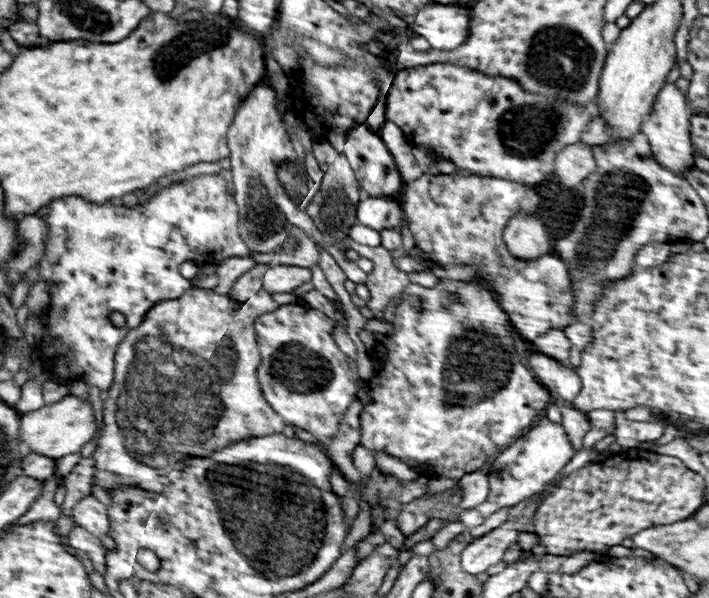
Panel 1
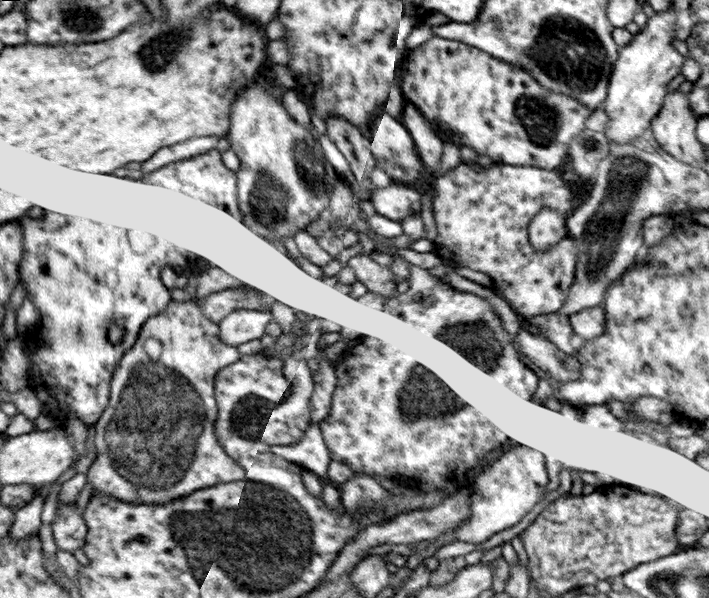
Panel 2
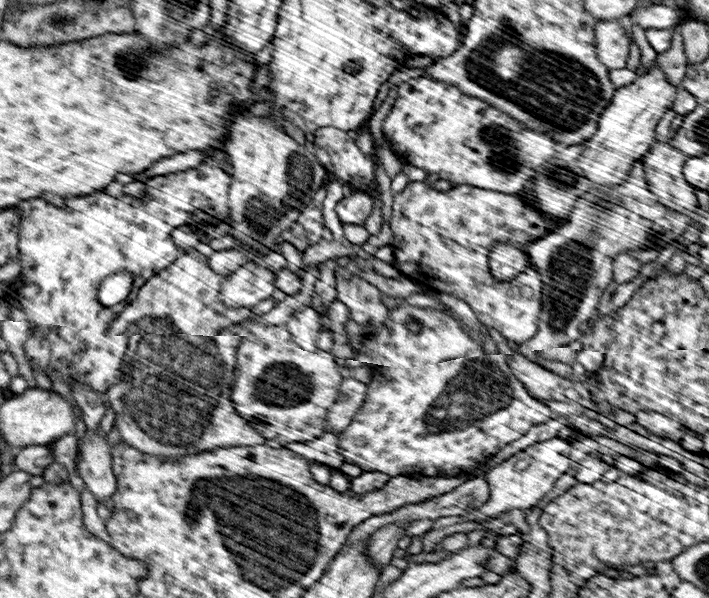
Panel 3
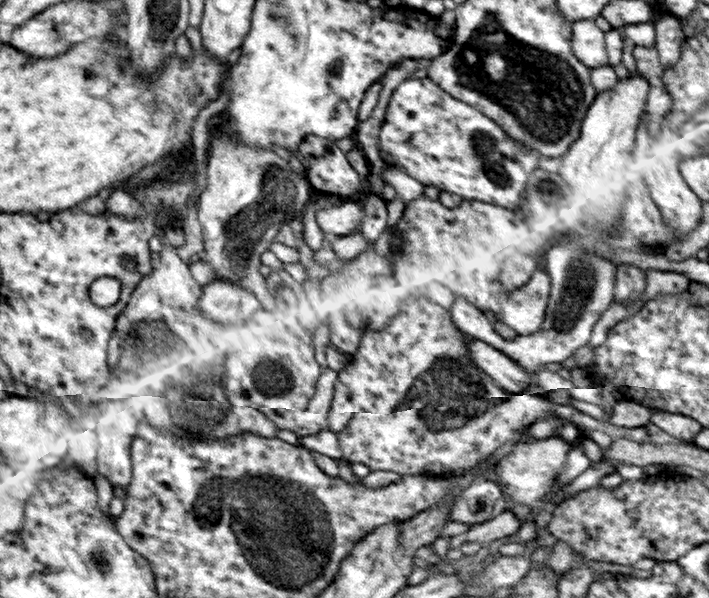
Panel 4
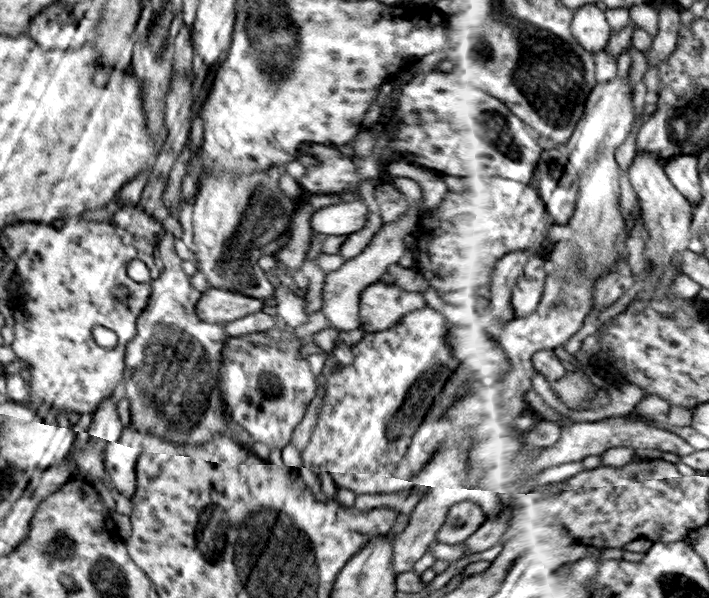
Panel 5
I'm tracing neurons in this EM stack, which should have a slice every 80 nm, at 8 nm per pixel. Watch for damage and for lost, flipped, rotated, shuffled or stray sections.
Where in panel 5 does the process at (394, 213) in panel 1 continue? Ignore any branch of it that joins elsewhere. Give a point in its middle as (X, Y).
(344, 219)

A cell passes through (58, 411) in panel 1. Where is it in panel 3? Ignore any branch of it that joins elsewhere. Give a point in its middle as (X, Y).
(34, 419)

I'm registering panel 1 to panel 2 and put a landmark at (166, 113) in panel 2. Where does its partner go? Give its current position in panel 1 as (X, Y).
(168, 133)

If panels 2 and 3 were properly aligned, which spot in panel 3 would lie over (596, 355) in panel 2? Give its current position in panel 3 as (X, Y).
(593, 382)

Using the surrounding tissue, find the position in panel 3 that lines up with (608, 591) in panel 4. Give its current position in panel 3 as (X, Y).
(605, 588)

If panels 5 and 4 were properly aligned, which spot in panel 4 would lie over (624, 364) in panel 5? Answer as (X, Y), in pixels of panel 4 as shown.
(631, 377)

